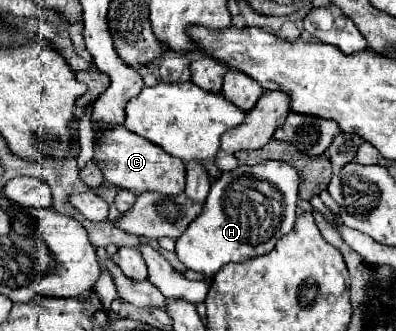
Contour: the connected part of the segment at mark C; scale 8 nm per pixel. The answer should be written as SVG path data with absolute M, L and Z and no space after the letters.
M93 124L93 144L95 144L95 164L103 172L105 182L119 188L141 194L143 190L153 190L165 196L175 196L185 190L185 162L165 154L165 150L153 146L149 140L131 134L123 124L117 126L95 126Z

